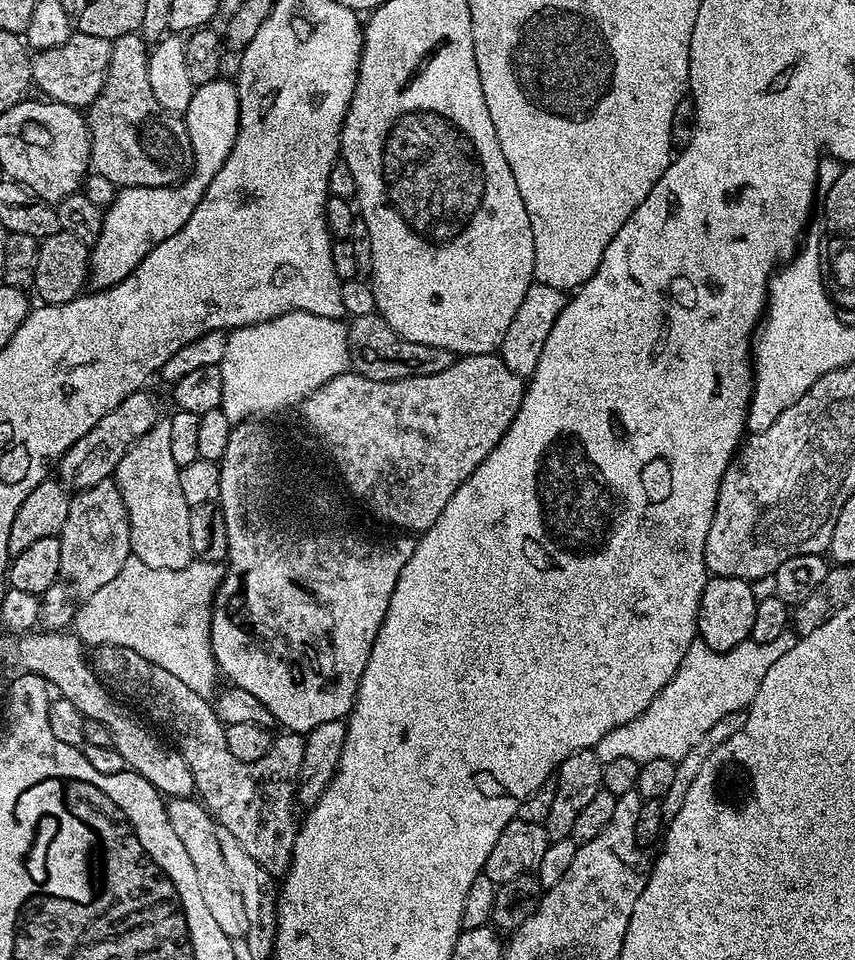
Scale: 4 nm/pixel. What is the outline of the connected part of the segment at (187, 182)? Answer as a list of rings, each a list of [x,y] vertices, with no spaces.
[[[224,79],[195,85],[190,106],[186,106],[182,114],[190,134],[192,171],[180,183],[170,186],[121,188],[107,207],[102,234],[98,234],[96,243],[90,248],[90,284],[93,289],[109,288],[122,282],[122,278],[130,275],[154,246],[178,234],[178,230],[190,222],[190,214],[194,214],[198,202],[202,202],[202,194],[206,194],[210,182],[214,182],[214,174],[218,174],[226,158],[230,158],[240,125],[240,103],[235,83]]]

